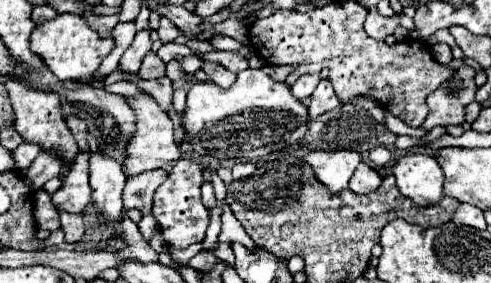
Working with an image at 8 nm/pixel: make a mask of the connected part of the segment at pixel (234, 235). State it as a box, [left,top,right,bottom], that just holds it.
[218,203,254,247]

